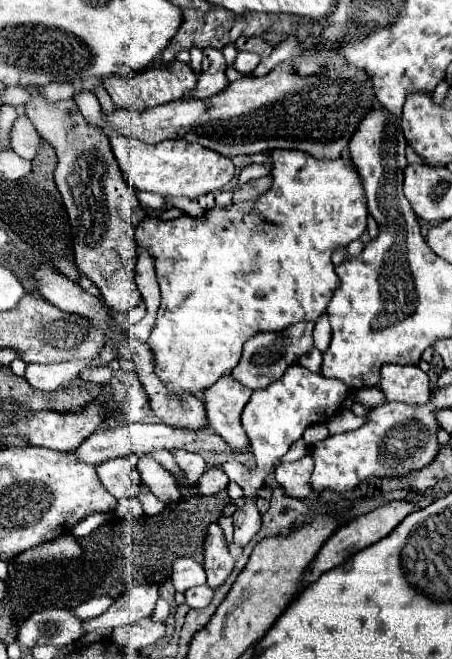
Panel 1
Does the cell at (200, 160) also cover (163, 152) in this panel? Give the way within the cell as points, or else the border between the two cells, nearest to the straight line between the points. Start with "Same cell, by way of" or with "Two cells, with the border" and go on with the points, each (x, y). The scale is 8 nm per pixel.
Same cell, by way of (190, 156), (183, 156)

